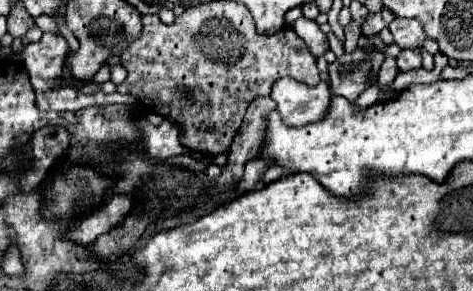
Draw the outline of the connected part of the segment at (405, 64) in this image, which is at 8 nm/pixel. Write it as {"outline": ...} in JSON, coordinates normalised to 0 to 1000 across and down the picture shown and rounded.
{"outline":[[[854,168],[846,189],[841,189],[841,230],[846,244],[871,244],[871,237],[888,237],[892,230],[892,196],[888,182],[871,175],[871,168]]]}

